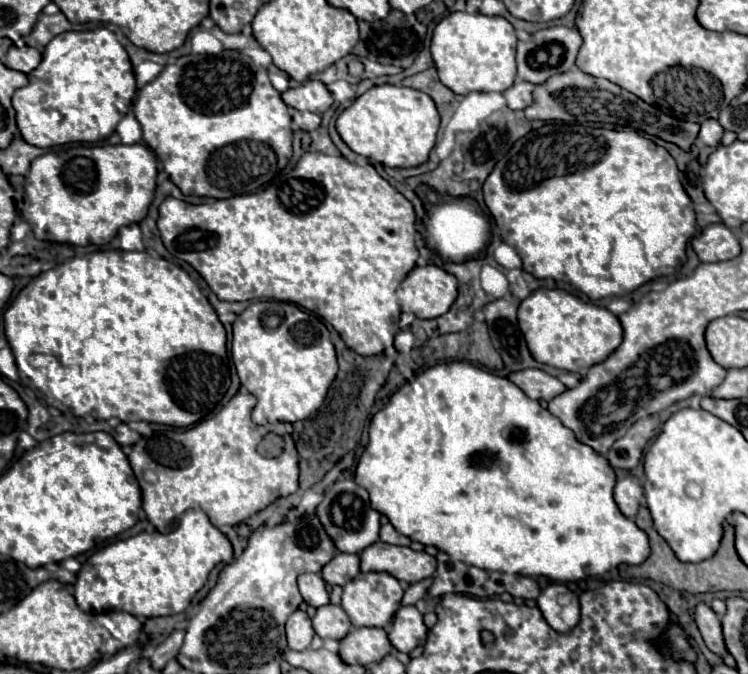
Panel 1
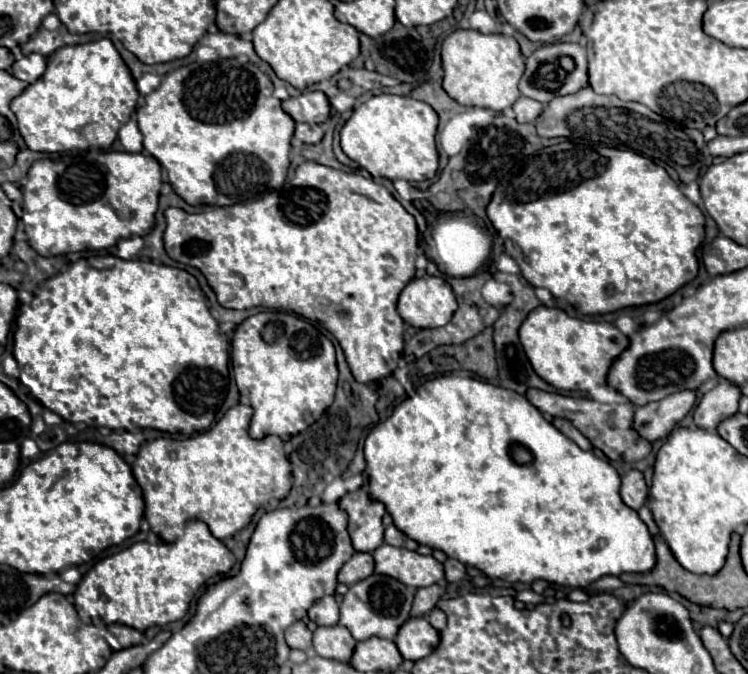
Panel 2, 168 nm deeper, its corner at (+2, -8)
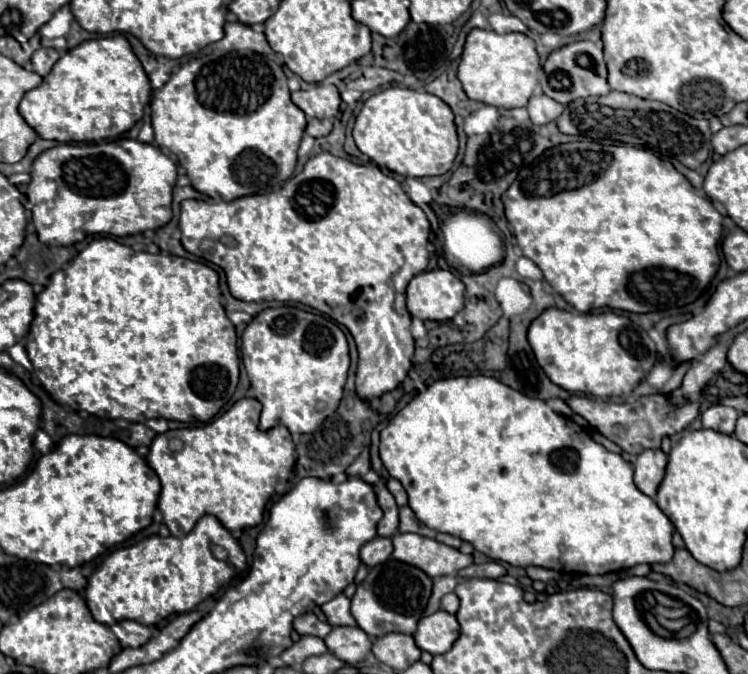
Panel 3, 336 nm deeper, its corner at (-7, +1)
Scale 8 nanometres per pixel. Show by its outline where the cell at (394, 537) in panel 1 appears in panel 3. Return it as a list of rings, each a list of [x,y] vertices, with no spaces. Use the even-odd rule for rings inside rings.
[[[407,505],[401,507],[399,531],[401,533],[419,533],[419,535],[425,535],[425,537],[435,537],[437,535],[437,531],[431,529],[431,527],[427,527],[427,525],[423,525]]]

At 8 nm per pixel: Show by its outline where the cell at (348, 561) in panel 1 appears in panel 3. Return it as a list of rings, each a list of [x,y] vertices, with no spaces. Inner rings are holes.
[[[375,537],[367,545],[363,545],[363,549],[361,549],[361,561],[367,567],[375,567],[375,565],[387,561],[391,553],[393,553],[393,541],[391,541],[391,537]]]

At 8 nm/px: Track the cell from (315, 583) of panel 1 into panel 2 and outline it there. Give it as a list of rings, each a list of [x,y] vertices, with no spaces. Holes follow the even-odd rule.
[[[334,596],[318,598],[318,602],[314,602],[314,606],[308,610],[308,618],[314,620],[318,626],[338,624],[338,604]]]

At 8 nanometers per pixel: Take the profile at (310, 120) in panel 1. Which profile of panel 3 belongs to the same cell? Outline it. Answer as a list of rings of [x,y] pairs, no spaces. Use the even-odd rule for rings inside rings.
[[[309,119],[309,123],[307,123],[307,133],[309,133],[311,137],[323,137],[323,135],[327,135],[329,131],[331,131],[331,123],[327,123],[327,121]]]

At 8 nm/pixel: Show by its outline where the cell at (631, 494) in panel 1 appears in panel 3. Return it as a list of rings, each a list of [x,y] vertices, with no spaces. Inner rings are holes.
[[[647,449],[635,461],[635,485],[649,497],[655,497],[667,467],[667,453],[661,449]]]

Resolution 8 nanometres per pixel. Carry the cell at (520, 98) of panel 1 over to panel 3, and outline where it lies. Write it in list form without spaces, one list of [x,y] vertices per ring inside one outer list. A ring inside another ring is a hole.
[[[537,93],[535,97],[531,97],[527,109],[529,109],[531,121],[535,125],[545,125],[545,123],[551,123],[551,121],[559,119],[565,107],[559,105],[557,101],[553,101],[551,97],[547,97],[543,93]]]

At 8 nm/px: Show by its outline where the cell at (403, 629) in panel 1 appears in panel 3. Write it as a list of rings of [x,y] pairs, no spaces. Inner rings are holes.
[[[437,611],[419,621],[413,637],[417,647],[421,647],[423,651],[429,651],[431,655],[441,655],[447,653],[459,637],[459,623],[455,615],[447,611]]]

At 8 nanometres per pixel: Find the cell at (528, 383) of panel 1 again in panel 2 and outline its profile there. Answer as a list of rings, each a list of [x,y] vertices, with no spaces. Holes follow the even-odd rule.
[[[526,390],[526,398],[542,414],[568,418],[610,460],[636,462],[636,460],[642,460],[642,458],[646,458],[650,454],[650,442],[642,440],[632,430],[634,406],[628,404],[628,402],[624,402],[624,404],[602,404],[602,402],[594,402],[594,400],[588,400],[588,398],[576,398],[576,396],[572,398],[572,396],[564,396],[564,394],[558,394],[558,392],[544,392],[544,390]]]

